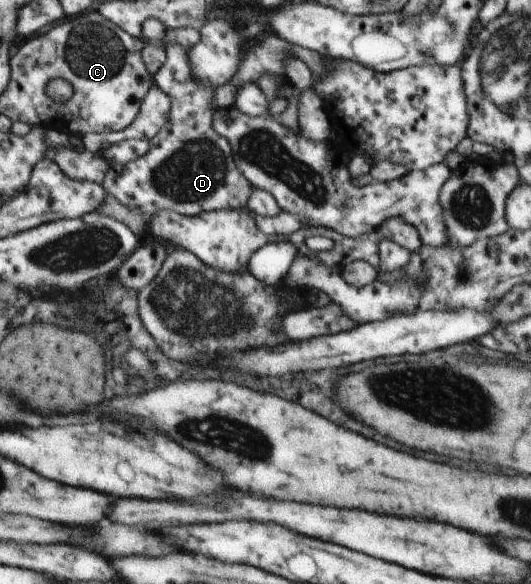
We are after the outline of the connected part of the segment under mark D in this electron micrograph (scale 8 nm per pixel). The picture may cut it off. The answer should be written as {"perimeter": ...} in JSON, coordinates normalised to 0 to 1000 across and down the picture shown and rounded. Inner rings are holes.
{"perimeter":[[[341,75],[311,79],[313,103],[288,128],[290,146],[309,156],[320,170],[320,197],[313,216],[281,243],[281,255],[273,265],[254,276],[228,281],[207,281],[192,318],[205,334],[213,334],[228,351],[243,358],[258,358],[277,373],[303,360],[328,361],[354,370],[369,370],[394,360],[454,360],[473,337],[476,318],[448,291],[433,245],[414,233],[401,217],[403,152],[373,140],[362,132],[354,87]]]}

